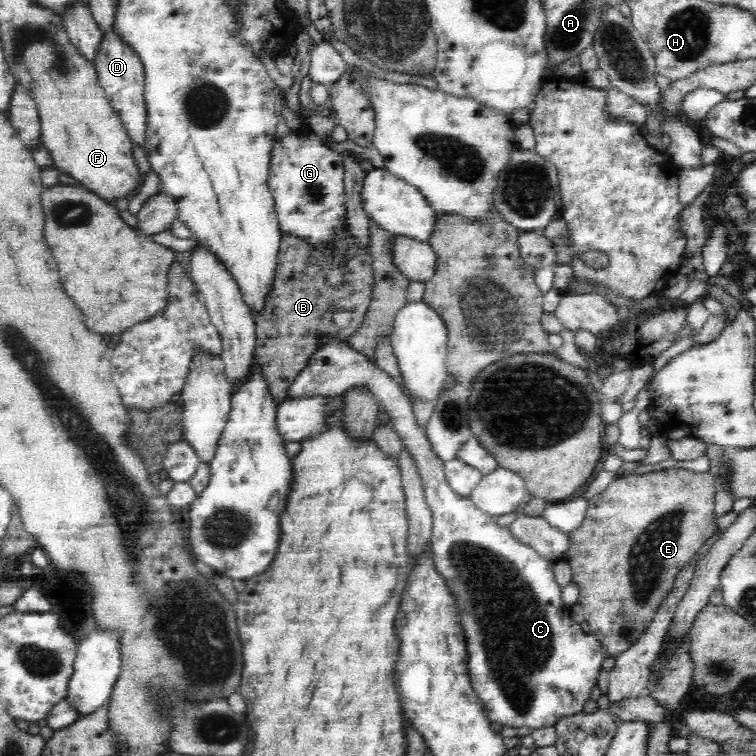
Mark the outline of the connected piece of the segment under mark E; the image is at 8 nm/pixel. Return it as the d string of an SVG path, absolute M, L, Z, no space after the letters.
M668 466L668 469L665 470L652 470L651 473L632 474L615 479L604 489L602 494L589 501L582 524L569 532L572 546L568 548L565 560L570 565L570 568L572 568L572 582L580 588L580 595L577 602L583 608L585 619L591 628L590 633L601 643L604 654L615 658L617 654L631 647L641 634L644 634L645 628L649 626L660 603L670 590L672 590L678 571L702 548L702 544L715 534L718 529L717 521L714 520L716 494L715 478L712 473L696 474L691 470L682 468L682 466Z

